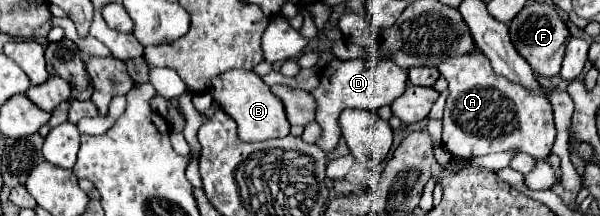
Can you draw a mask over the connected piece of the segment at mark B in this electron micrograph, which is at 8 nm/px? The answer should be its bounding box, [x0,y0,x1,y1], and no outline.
[211,70,289,142]

